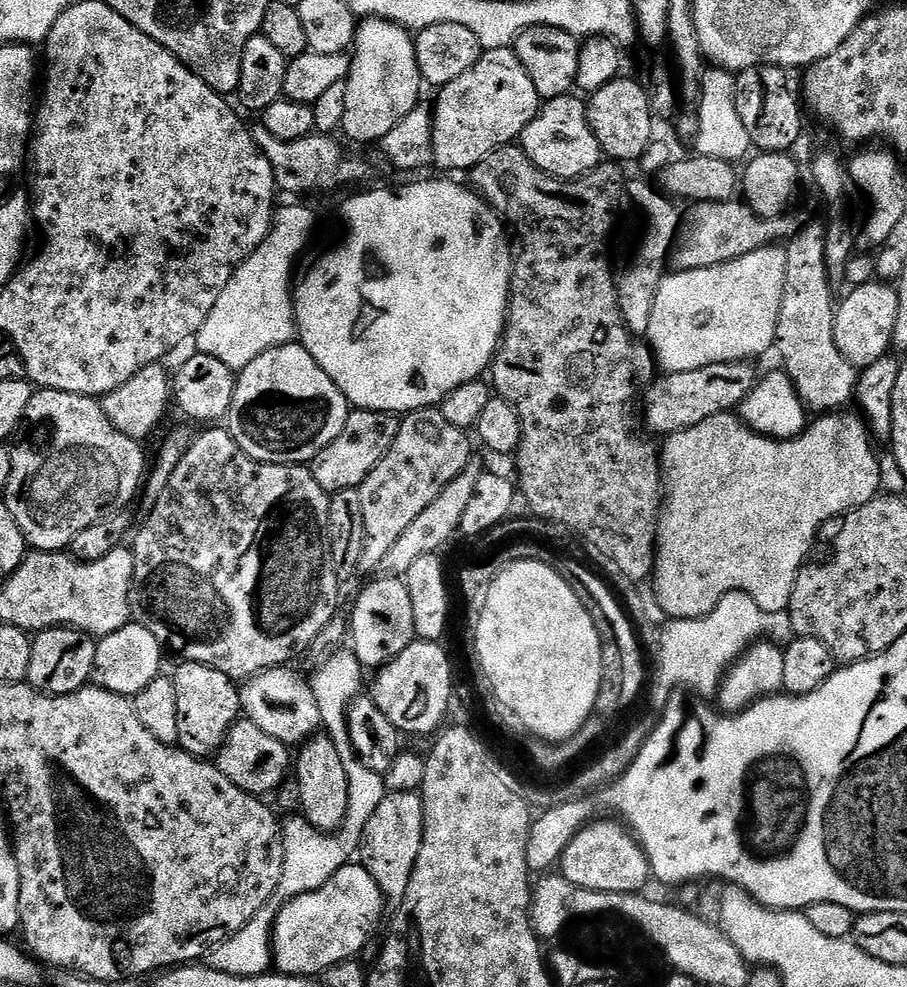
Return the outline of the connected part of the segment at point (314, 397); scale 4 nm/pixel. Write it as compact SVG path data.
M289 342L258 354L258 358L254 358L254 362L250 362L250 366L239 369L236 377L234 398L230 402L230 410L226 417L226 431L234 438L234 442L238 442L240 449L250 458L254 458L259 464L307 465L322 450L326 450L326 446L330 446L330 442L334 442L334 438L338 438L338 434L342 434L342 426L346 426L346 418L349 411L350 405L348 399L344 397L342 390L338 390L338 386L334 386L330 374L326 374L326 370L322 370L322 366L318 366L318 362L314 362L314 358L310 358L310 354L301 344Z

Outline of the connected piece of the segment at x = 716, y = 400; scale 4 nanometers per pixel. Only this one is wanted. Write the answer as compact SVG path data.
M735 360L698 370L657 375L642 397L643 427L649 433L657 432L657 437L663 438L678 430L690 430L690 426L698 426L698 422L706 422L706 418L714 418L714 414L739 409L740 403L758 383L758 372L752 367L751 363Z

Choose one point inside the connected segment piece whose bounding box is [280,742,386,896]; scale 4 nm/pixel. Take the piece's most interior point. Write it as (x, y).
(311, 858)

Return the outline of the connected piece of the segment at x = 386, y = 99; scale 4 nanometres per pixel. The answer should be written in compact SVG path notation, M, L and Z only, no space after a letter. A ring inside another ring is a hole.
M364 18L356 29L351 57L342 132L364 144L368 140L368 128L374 127L376 120L384 120L387 116L399 117L402 110L413 107L414 102L421 99L422 81L416 61L416 41L413 33L401 24L379 18Z

